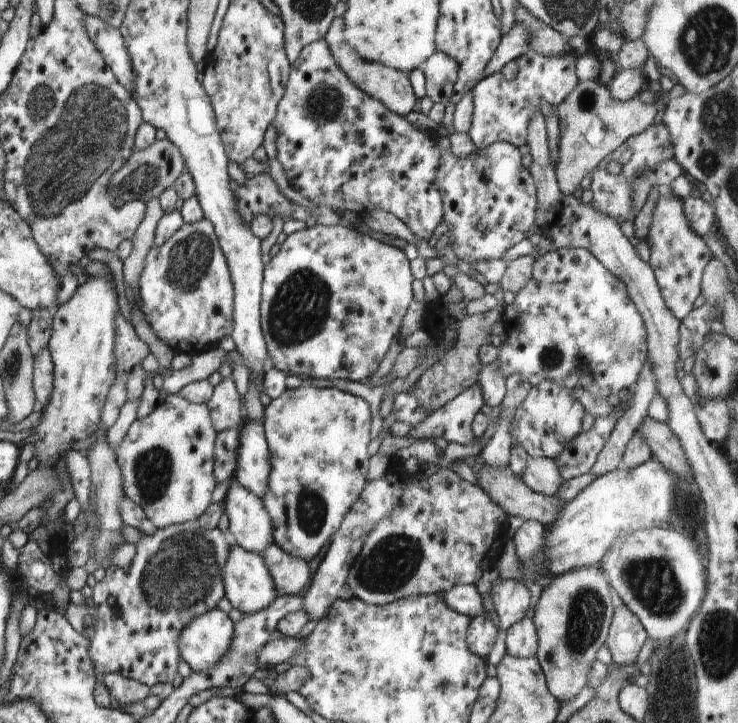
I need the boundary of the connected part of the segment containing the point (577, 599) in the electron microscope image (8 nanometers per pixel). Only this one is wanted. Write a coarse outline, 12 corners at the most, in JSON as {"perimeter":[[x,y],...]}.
{"perimeter":[[598,567],[537,589],[535,656],[564,705],[584,686],[616,603]]}

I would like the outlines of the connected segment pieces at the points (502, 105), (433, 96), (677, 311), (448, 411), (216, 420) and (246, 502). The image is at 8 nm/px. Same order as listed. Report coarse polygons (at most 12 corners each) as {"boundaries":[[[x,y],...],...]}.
{"boundaries":[[[521,54],[516,78],[482,77],[467,132],[476,149],[520,147],[540,102],[578,84],[577,56]],[[436,51],[422,64],[426,96],[448,105],[458,63]],[[660,193],[645,242],[666,306],[681,321],[713,254],[683,200]],[[476,382],[414,425],[407,437],[470,445],[484,404]],[[224,377],[207,400],[216,434],[238,429],[240,396],[231,377]],[[232,479],[229,538],[251,553],[273,542],[262,499]]]}

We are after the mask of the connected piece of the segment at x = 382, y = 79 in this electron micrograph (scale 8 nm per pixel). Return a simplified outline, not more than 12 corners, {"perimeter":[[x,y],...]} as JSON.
{"perimeter":[[343,17],[324,38],[360,90],[404,117],[417,98],[408,74],[365,61],[346,42]]}

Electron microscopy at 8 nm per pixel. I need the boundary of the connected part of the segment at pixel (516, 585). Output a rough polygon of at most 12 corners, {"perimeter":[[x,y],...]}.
{"perimeter":[[504,579],[489,599],[498,614],[498,633],[526,617],[534,591]]}

